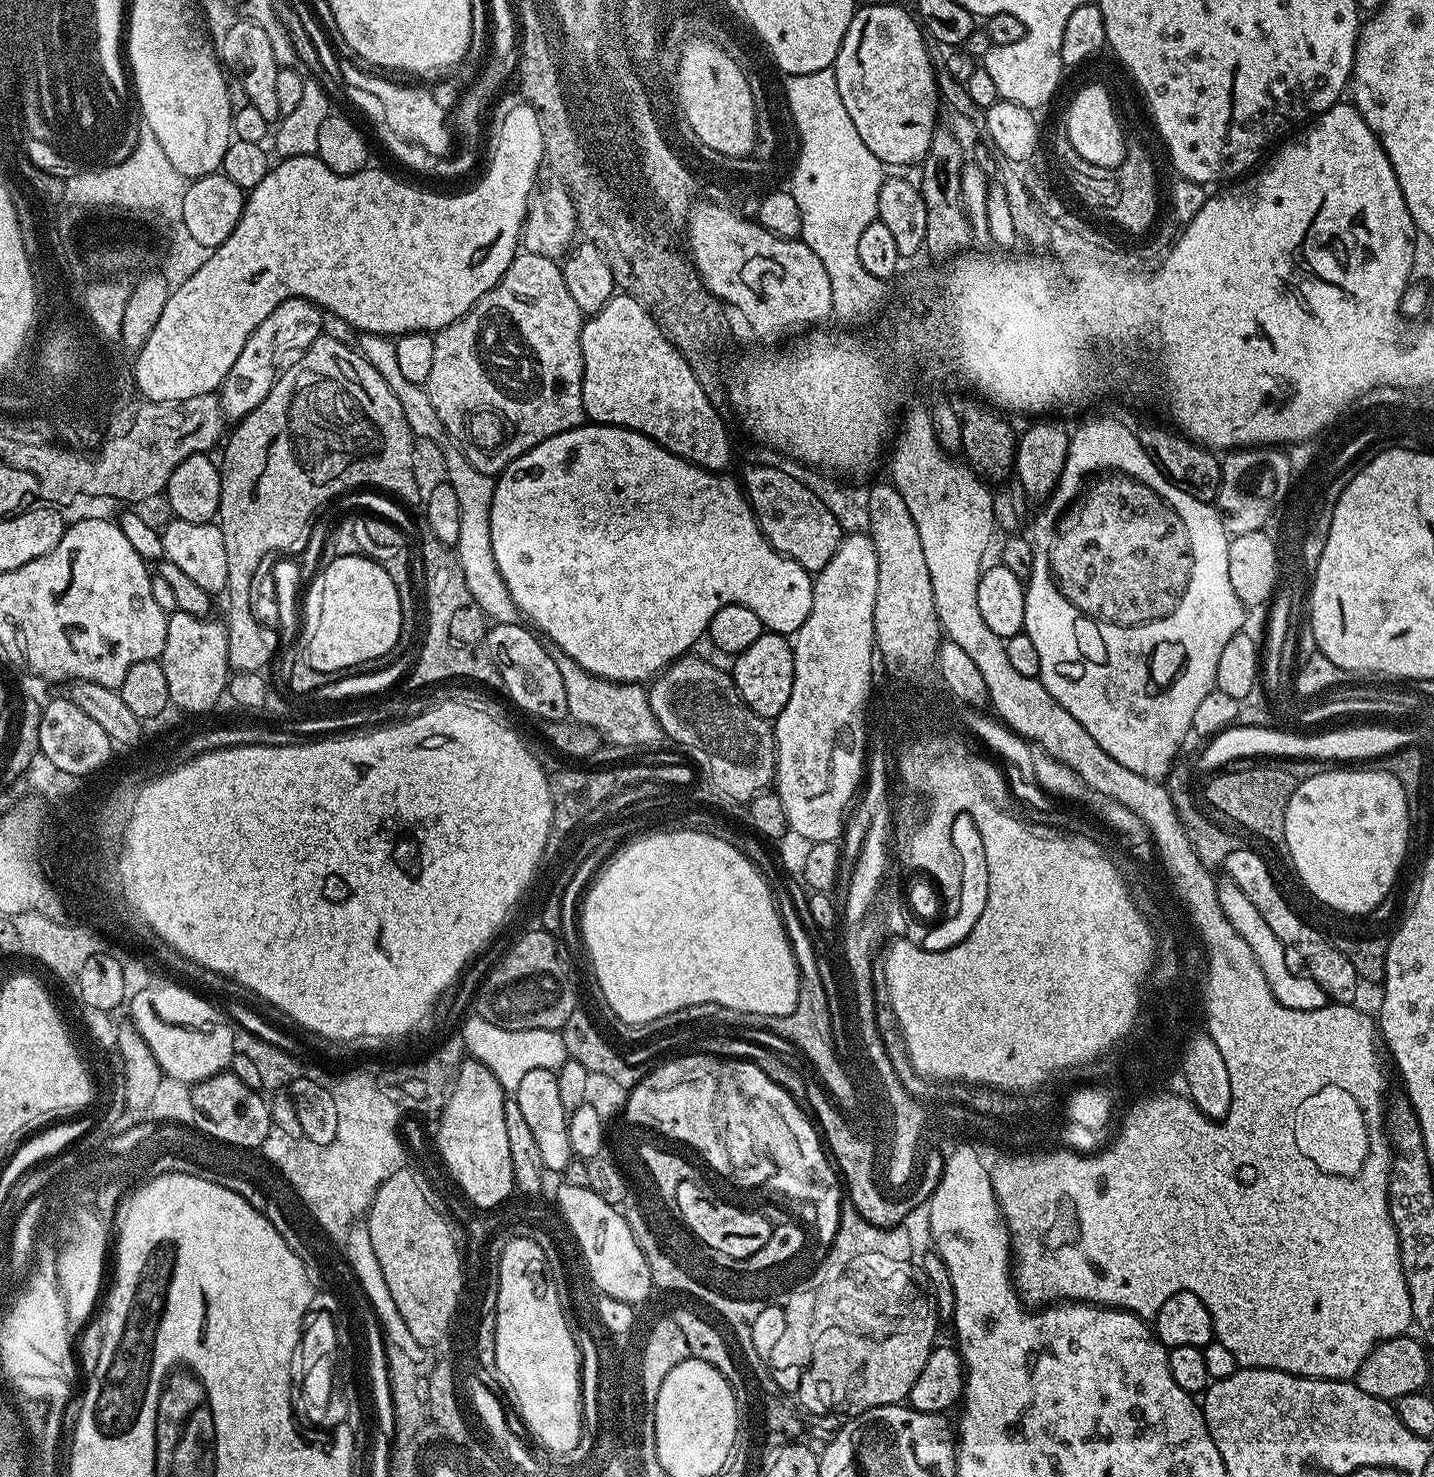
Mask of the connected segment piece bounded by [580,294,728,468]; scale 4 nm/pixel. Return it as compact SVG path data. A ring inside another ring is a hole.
M625 294L609 295L598 308L591 313L592 316L583 321L580 329L580 357L584 360L584 369L580 377L580 398L584 407L584 415L589 421L598 424L615 424L617 428L628 428L632 432L641 432L656 444L662 445L667 452L673 452L675 456L684 459L692 456L692 460L700 460L700 464L708 464L711 468L722 466L724 460L728 460L728 448L724 448L724 432L720 432L720 424L716 424L716 416L712 416L712 408L708 408L708 400L704 400L704 387L698 382L698 378L691 372L678 349L665 338L662 330L656 324L656 320L634 298Z

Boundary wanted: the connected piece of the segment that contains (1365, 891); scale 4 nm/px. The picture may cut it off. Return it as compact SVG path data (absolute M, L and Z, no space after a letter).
M1332 766L1329 772L1316 772L1313 776L1301 779L1297 783L1290 802L1286 806L1286 820L1284 830L1283 847L1292 855L1292 864L1296 867L1296 872L1300 875L1300 880L1312 891L1312 896L1316 900L1321 900L1328 908L1333 908L1336 912L1345 912L1345 917L1360 918L1367 912L1372 912L1379 906L1380 902L1387 898L1388 891L1396 884L1396 875L1400 872L1400 867L1404 864L1404 855L1408 852L1408 796L1404 793L1406 784L1399 780L1389 770L1379 772L1376 768L1366 768L1370 766Z

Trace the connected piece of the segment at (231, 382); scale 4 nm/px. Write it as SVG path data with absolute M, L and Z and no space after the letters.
M288 297L265 317L248 336L246 346L219 389L220 405L229 421L239 422L246 414L250 414L250 410L254 410L254 406L258 406L258 402L262 402L277 378L276 360L289 359L312 345L321 335L322 318L324 316L319 307L304 297Z

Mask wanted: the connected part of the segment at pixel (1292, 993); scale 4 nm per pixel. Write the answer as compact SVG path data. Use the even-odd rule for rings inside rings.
M1225 879L1219 885L1218 891L1220 909L1226 914L1234 930L1238 930L1238 934L1243 936L1245 942L1248 943L1254 958L1258 958L1258 966L1262 966L1266 974L1266 982L1270 982L1270 990L1274 998L1278 998L1282 1006L1298 1009L1322 1008L1329 1003L1330 997L1323 984L1319 984L1307 974L1299 976L1298 973L1292 972L1291 966L1288 965L1289 953L1286 951L1286 945L1274 934L1274 930L1270 930L1266 918L1262 918L1262 914L1254 910L1254 902L1250 902L1250 898L1246 898L1246 894L1242 894L1242 890L1238 890L1238 886L1229 879Z

